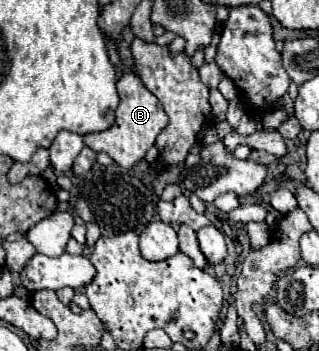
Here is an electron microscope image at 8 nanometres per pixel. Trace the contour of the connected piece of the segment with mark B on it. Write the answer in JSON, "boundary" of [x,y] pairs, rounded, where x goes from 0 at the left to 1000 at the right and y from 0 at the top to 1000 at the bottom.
{"boundary":[[[392,202],[379,225],[367,231],[367,265],[373,265],[373,305],[361,316],[361,356],[335,373],[317,379],[279,379],[266,385],[266,413],[285,419],[304,436],[335,436],[367,470],[411,481],[429,459],[455,447],[467,419],[480,419],[492,385],[517,368],[524,356],[524,328],[511,316],[511,299],[498,282],[455,254],[455,242],[436,231],[436,219],[411,202]]]}

